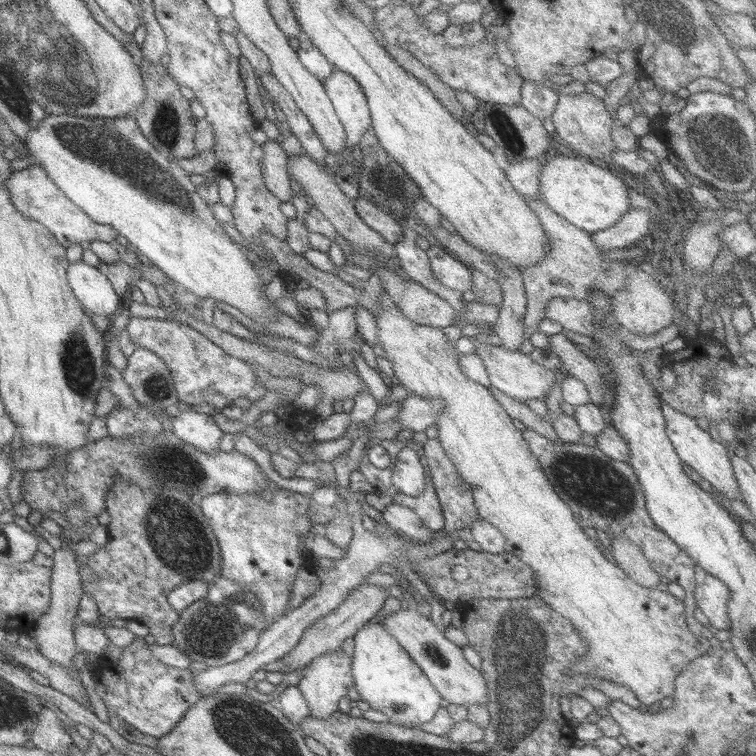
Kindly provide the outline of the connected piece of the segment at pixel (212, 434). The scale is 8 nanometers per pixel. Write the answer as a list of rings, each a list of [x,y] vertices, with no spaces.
[[[181,406],[174,410],[171,422],[171,433],[177,440],[193,446],[203,454],[219,450],[219,441],[223,433],[209,415]]]

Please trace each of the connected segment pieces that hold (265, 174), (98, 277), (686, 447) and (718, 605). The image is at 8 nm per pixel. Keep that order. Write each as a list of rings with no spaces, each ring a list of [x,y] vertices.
[[[267,139],[261,147],[261,174],[265,188],[280,202],[289,202],[292,190],[286,171],[288,156],[276,140]]]
[[[81,260],[68,263],[66,279],[74,297],[89,314],[111,316],[123,306],[124,298],[116,294],[107,277]]]
[[[661,402],[660,409],[665,423],[665,435],[679,461],[691,468],[710,487],[713,486],[716,490],[717,498],[723,502],[737,503],[741,496],[739,496],[739,489],[737,489],[735,478],[733,478],[729,458],[733,449],[730,446],[722,446],[719,442],[712,440],[708,432],[701,430],[690,416],[677,412],[664,402]]]
[[[699,567],[694,570],[694,584],[692,598],[699,612],[707,618],[709,624],[719,630],[728,630],[729,621],[725,603],[729,598],[729,591],[717,578],[713,578]]]

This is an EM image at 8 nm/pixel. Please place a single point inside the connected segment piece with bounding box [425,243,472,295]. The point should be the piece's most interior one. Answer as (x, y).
(451, 273)

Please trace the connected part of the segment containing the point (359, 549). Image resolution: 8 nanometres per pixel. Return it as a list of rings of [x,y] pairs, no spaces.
[[[362,524],[355,526],[353,536],[345,548],[345,556],[337,560],[329,560],[323,557],[313,558],[312,572],[319,578],[321,584],[319,589],[309,597],[307,597],[299,606],[281,616],[278,616],[273,622],[261,632],[255,648],[248,652],[244,657],[241,657],[235,662],[229,664],[220,664],[219,666],[207,666],[207,669],[199,673],[195,672],[192,675],[192,683],[197,689],[197,692],[203,697],[216,692],[216,688],[221,684],[244,683],[249,679],[251,674],[256,670],[261,669],[267,662],[273,662],[285,656],[295,643],[299,640],[301,633],[311,623],[315,622],[319,617],[325,616],[331,612],[343,599],[344,596],[355,589],[359,584],[363,583],[363,578],[375,572],[379,565],[392,565],[402,572],[410,586],[415,589],[430,607],[430,620],[439,631],[443,632],[445,626],[441,622],[441,612],[445,609],[441,601],[434,599],[433,594],[427,588],[427,585],[417,578],[406,565],[407,559],[402,556],[402,546],[399,542],[391,537],[380,537],[374,532],[364,529]]]

